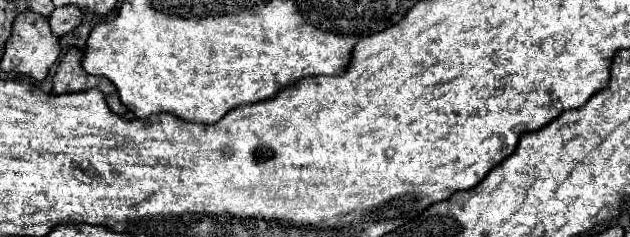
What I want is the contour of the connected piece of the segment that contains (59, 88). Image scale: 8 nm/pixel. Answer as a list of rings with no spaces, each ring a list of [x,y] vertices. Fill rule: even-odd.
[[[78,47],[68,49],[68,53],[62,57],[54,75],[54,93],[76,93],[76,91],[86,91],[86,89],[100,89],[104,93],[108,107],[118,115],[126,115],[128,109],[120,101],[116,87],[106,77],[84,73],[82,59],[84,59],[82,49]]]

